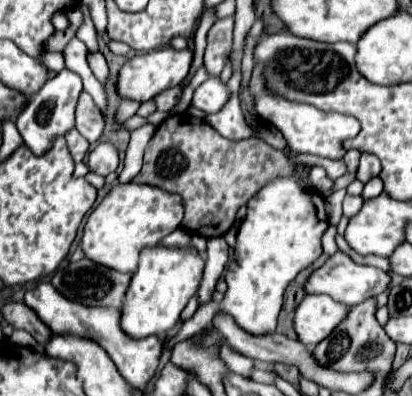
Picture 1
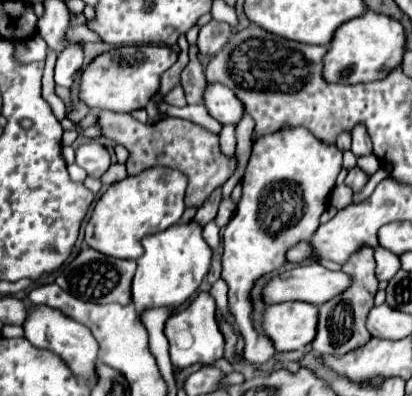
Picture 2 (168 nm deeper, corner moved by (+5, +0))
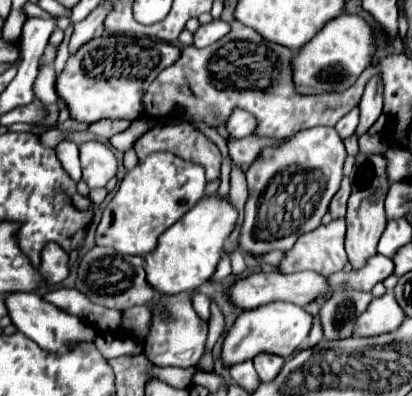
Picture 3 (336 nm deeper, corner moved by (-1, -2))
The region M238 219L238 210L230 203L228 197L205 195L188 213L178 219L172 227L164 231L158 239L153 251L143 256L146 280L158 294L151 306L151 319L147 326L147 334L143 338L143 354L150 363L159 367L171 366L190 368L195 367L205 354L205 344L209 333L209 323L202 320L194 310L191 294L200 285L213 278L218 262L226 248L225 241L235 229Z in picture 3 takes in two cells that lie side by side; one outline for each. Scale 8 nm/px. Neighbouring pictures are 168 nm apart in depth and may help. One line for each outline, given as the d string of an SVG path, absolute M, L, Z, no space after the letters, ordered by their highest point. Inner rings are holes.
M205 195L188 213L164 231L153 251L143 256L146 280L157 294L193 294L200 285L213 278L226 248L225 241L235 229L238 210L228 197Z
M191 293L159 294L151 306L151 319L143 338L143 354L159 367L195 367L205 354L209 323L194 310Z

